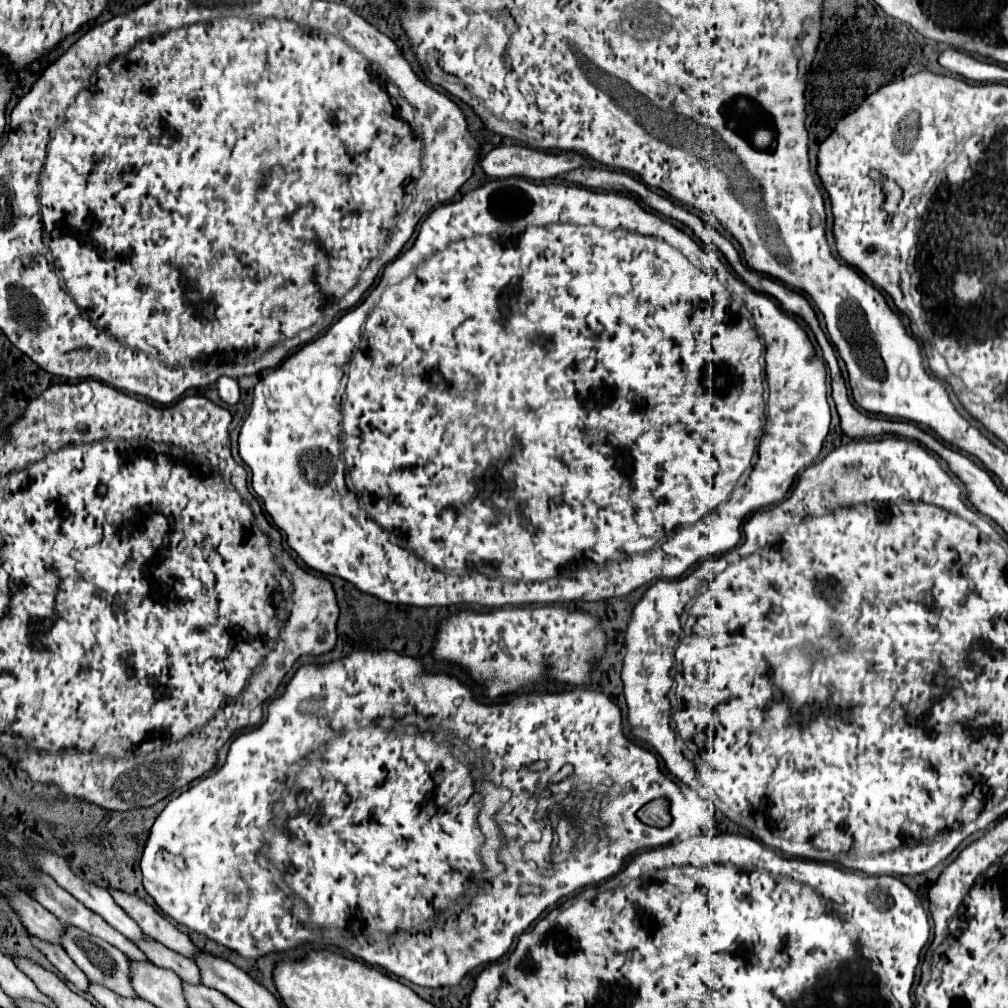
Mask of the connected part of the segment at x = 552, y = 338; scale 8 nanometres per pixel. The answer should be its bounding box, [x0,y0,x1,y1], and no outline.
[239,178,831,608]

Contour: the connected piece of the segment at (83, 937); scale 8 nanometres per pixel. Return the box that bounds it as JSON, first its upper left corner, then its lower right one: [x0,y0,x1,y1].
[61,926,137,996]

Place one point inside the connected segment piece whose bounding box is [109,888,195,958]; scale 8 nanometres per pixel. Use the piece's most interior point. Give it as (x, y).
(153, 923)

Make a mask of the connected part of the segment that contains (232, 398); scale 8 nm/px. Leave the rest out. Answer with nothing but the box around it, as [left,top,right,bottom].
[217,376,241,404]

